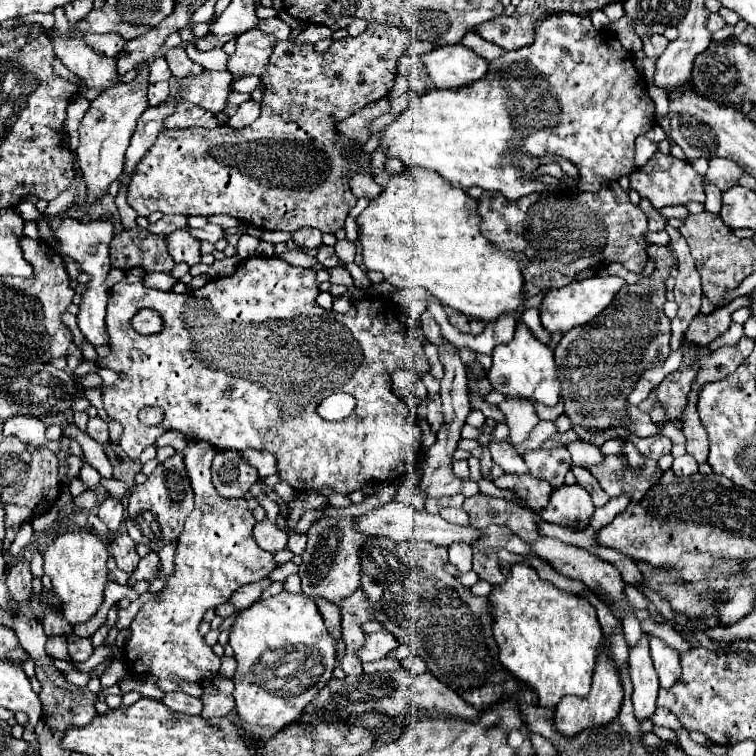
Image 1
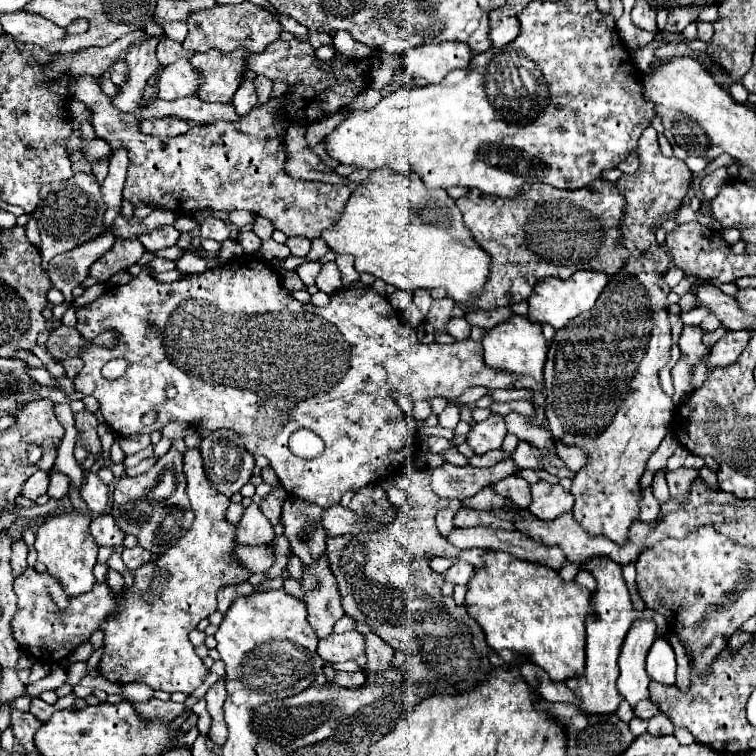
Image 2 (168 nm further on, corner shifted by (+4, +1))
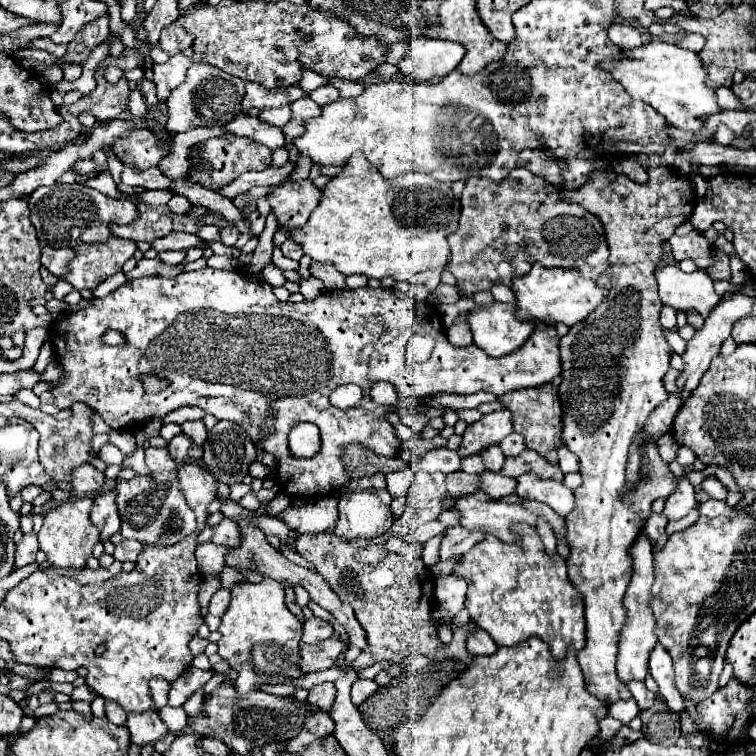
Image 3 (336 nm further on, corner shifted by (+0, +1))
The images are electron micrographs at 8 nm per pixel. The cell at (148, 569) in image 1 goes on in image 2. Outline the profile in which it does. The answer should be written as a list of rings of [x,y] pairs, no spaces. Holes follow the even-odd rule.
[[[136,546],[136,548],[124,548],[122,560],[124,560],[124,564],[126,564],[130,570],[136,570],[136,568],[140,568],[144,562],[150,562],[150,560],[152,560],[152,554],[150,554],[148,550],[140,548],[140,546]]]

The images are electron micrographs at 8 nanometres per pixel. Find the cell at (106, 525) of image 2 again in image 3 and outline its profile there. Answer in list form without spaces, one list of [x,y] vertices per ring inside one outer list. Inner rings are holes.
[[[98,492],[100,496],[94,496],[94,504],[90,510],[90,520],[100,528],[100,538],[106,542],[112,534],[118,532],[120,528],[120,518],[116,512],[116,492]]]

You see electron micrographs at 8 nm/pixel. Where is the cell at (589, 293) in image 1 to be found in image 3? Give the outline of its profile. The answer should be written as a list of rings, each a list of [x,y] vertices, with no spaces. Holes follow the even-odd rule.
[[[538,262],[532,266],[530,272],[520,278],[514,278],[512,290],[516,296],[516,316],[520,320],[540,320],[552,326],[560,322],[566,326],[574,326],[576,322],[584,320],[590,312],[594,312],[606,298],[606,290],[598,288],[594,280],[586,280],[574,270],[546,268]]]

